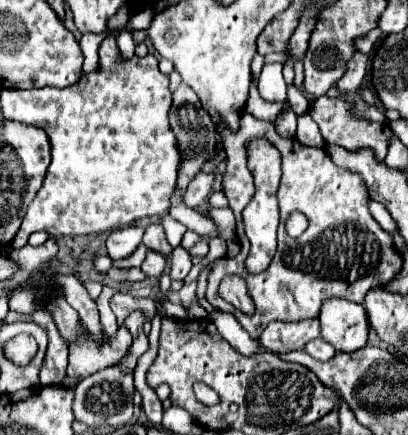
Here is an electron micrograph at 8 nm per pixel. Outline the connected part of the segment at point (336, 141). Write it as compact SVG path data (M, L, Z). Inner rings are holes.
M320 97L316 99L310 107L330 107L330 119L320 121L320 133L324 137L324 141L328 145L340 145L344 149L356 149L356 147L372 147L376 151L376 157L380 161L384 161L386 151L388 151L388 137L390 137L390 129L386 123L364 123L358 121L355 116L350 113L350 103L342 101L342 99L330 99L330 97Z

